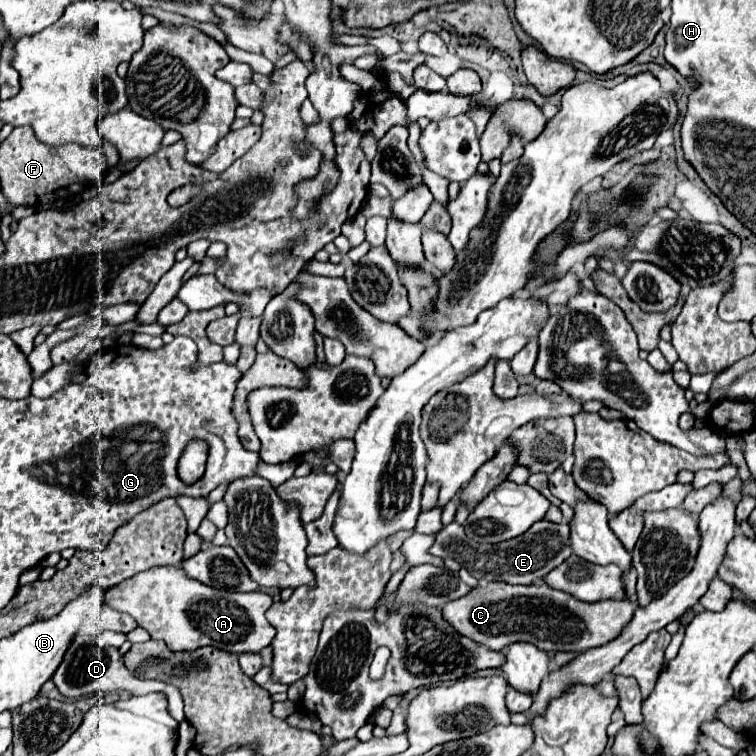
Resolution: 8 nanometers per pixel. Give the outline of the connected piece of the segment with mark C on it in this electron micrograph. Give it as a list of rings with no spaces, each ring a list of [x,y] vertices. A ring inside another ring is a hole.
[[[489,583],[485,587],[471,589],[465,597],[449,601],[445,605],[445,619],[465,637],[487,645],[493,651],[503,651],[505,647],[525,641],[533,643],[541,651],[587,651],[591,647],[601,647],[613,641],[621,629],[631,621],[639,605],[623,601],[597,601],[583,603],[569,593],[557,591],[547,583],[537,585],[509,585],[509,583]]]

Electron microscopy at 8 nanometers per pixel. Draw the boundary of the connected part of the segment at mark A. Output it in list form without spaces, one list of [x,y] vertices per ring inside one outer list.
[[[153,567],[115,585],[107,593],[107,605],[131,615],[151,639],[161,639],[173,651],[195,651],[213,645],[227,653],[259,653],[271,645],[275,629],[265,619],[271,595],[263,591],[235,593],[213,589],[185,575],[181,567]]]

